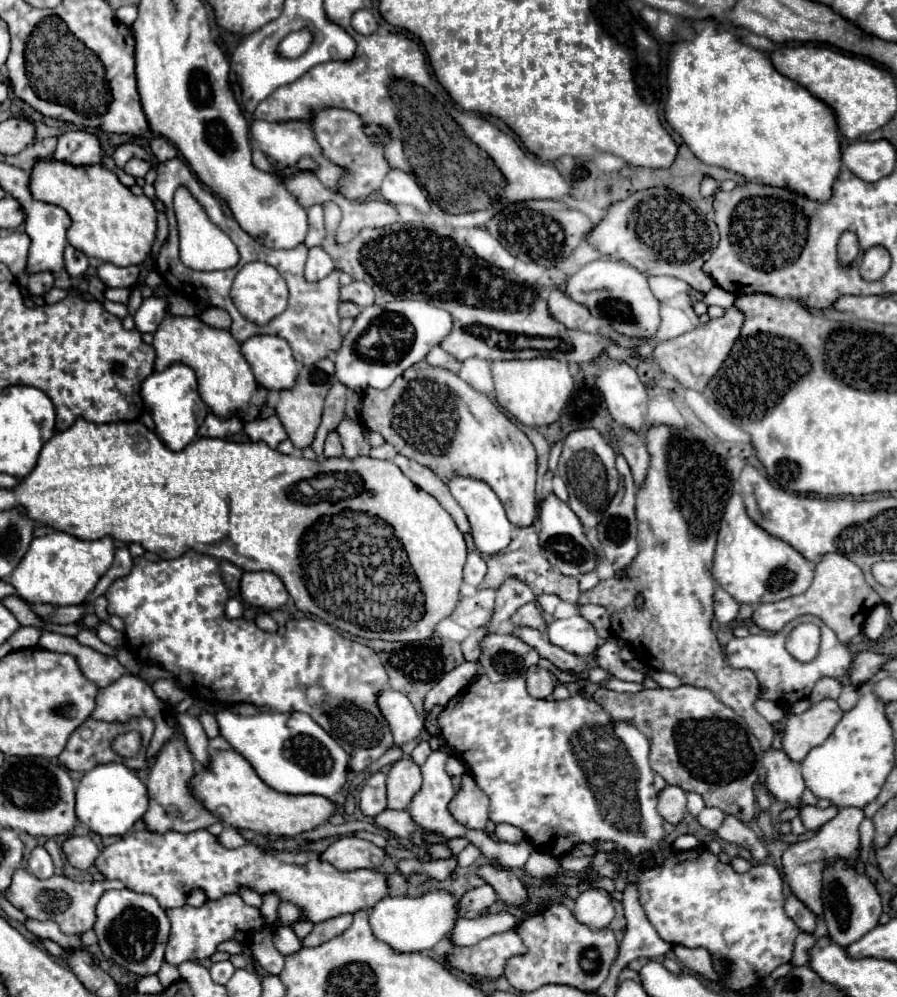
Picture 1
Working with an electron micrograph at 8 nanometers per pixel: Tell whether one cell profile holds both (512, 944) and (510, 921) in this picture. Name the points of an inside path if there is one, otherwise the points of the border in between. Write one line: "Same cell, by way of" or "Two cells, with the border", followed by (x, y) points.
Two cells, with the border (452, 944), (459, 946), (476, 945), (476, 943), (483, 941), (486, 937), (498, 933), (505, 933), (510, 929), (515, 929)

